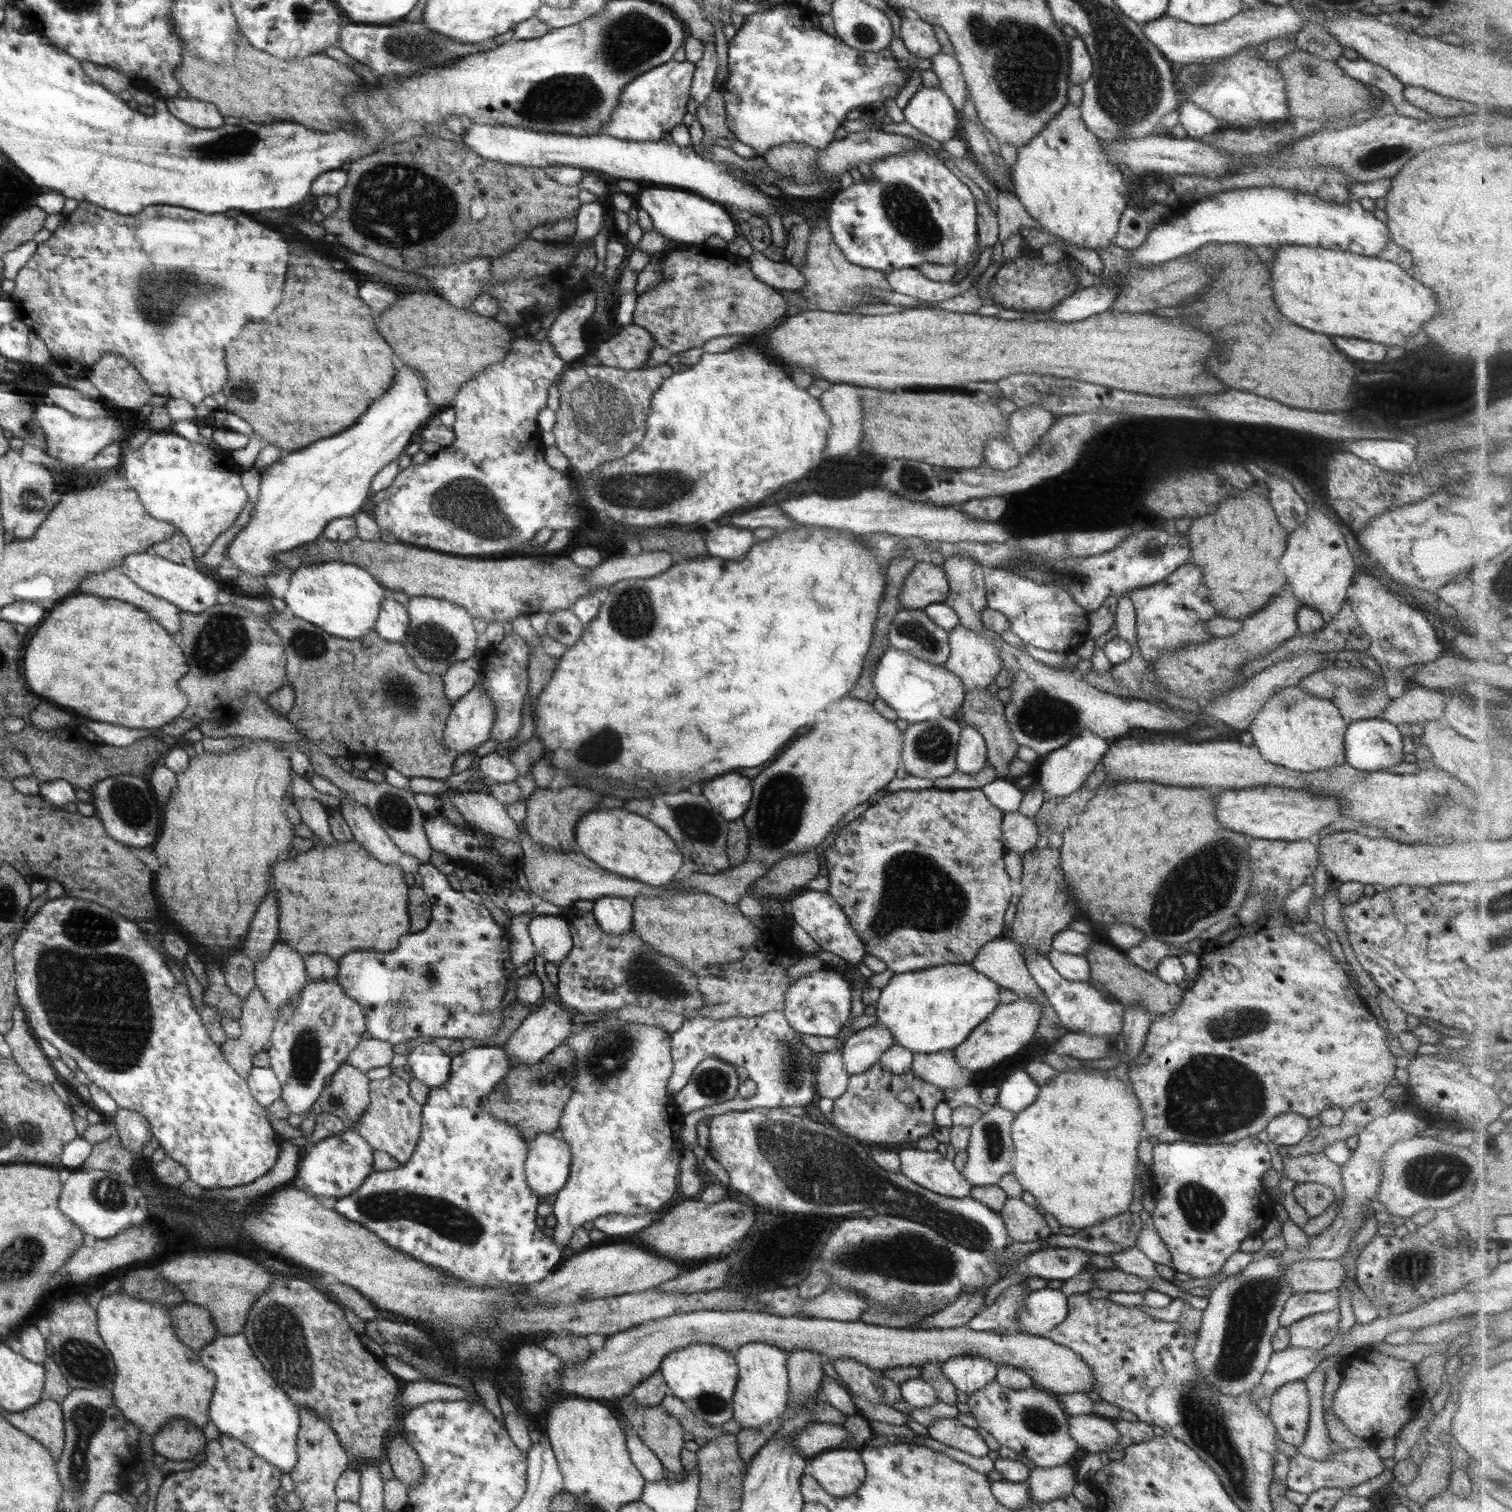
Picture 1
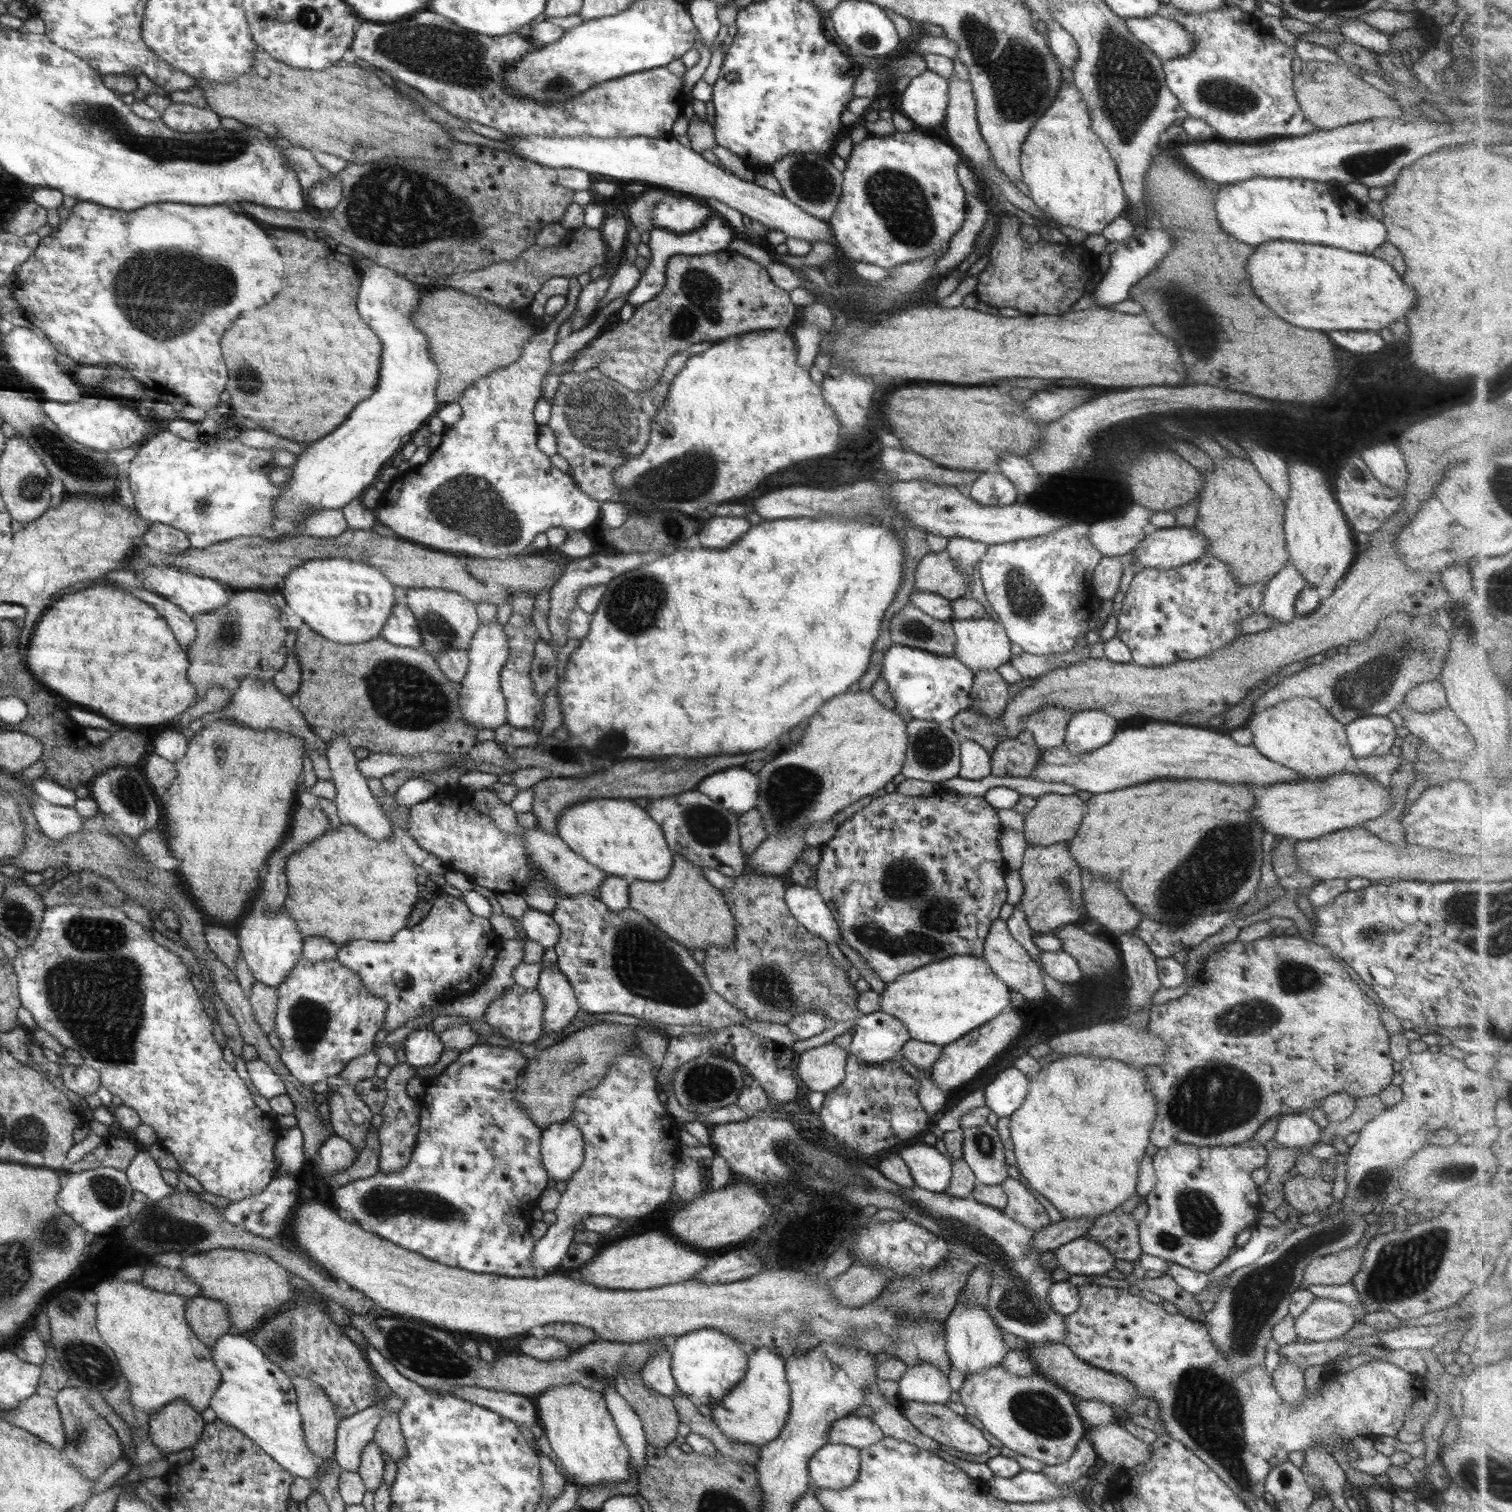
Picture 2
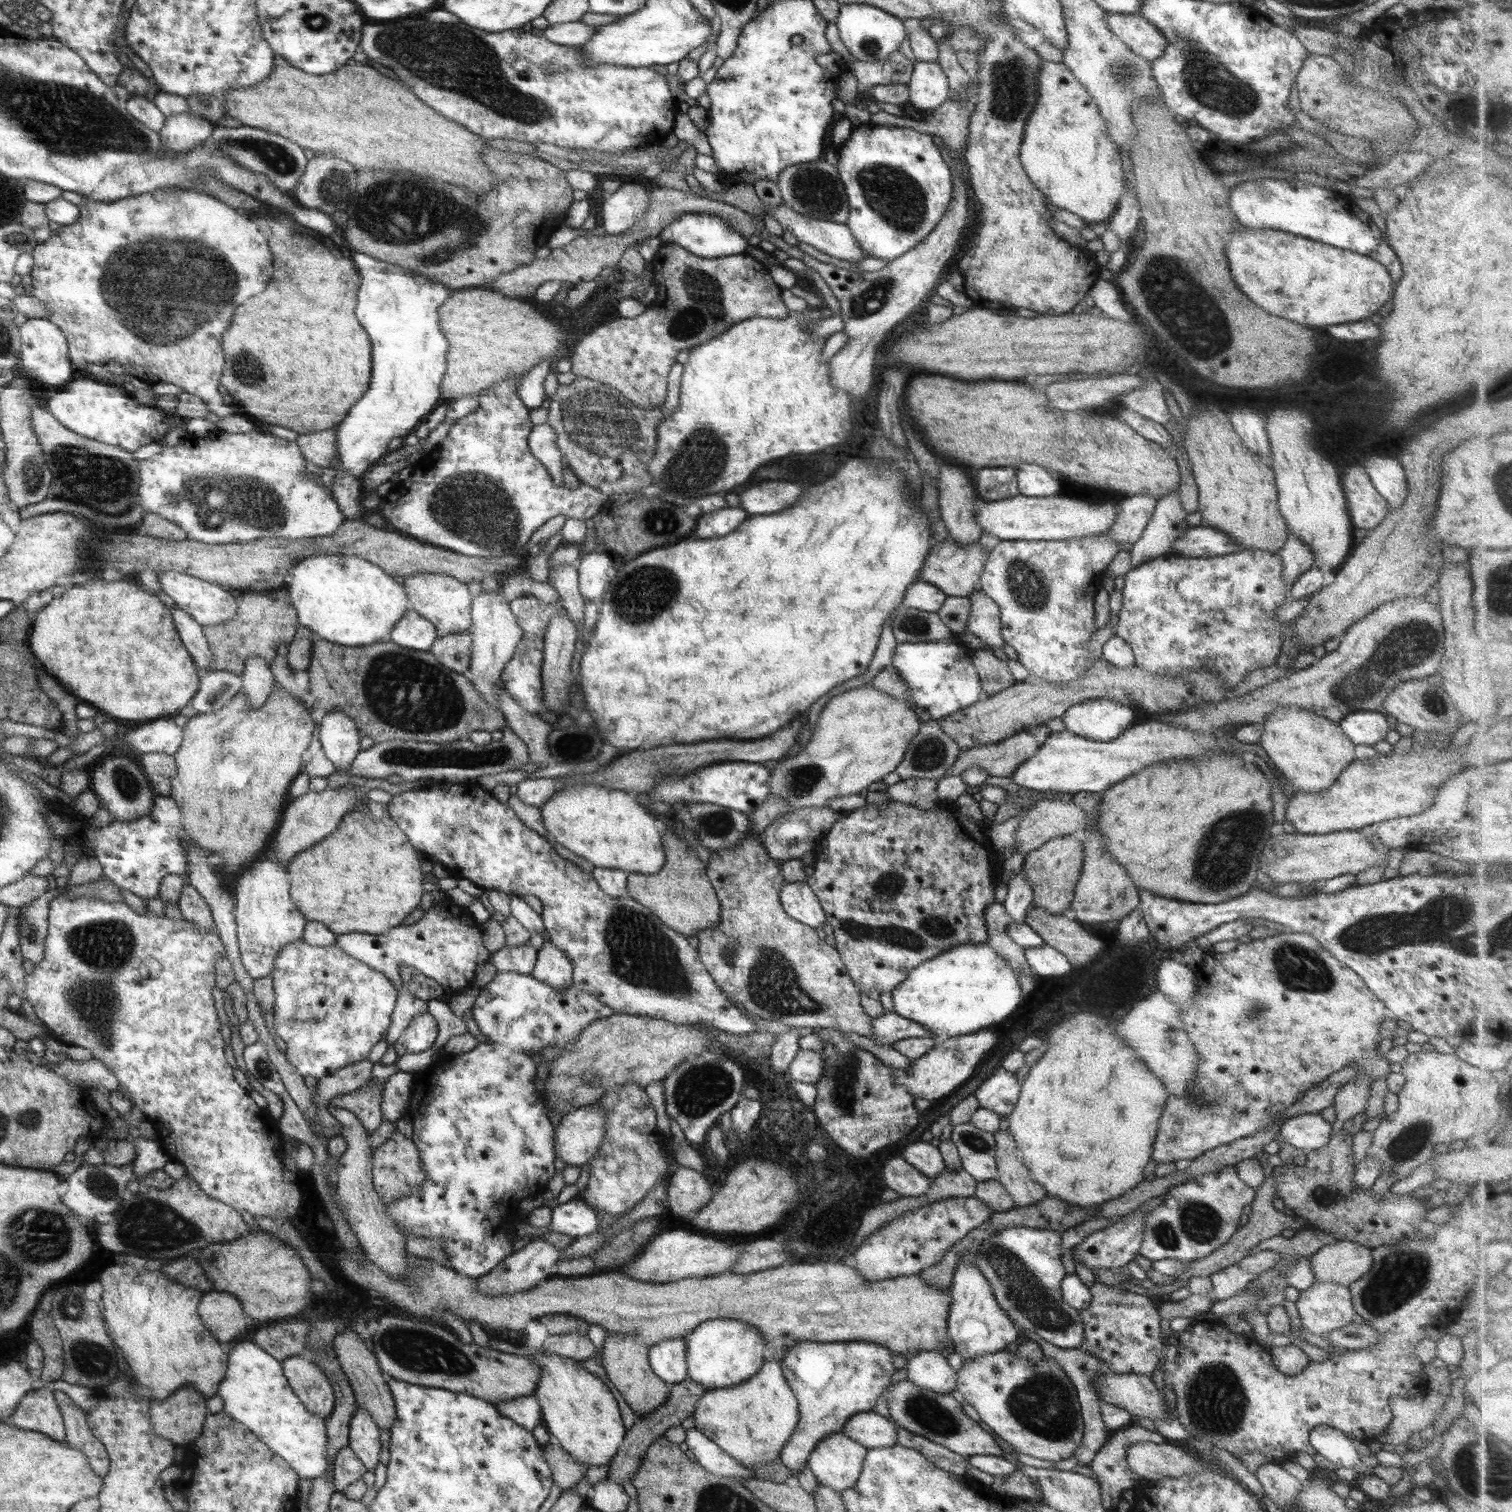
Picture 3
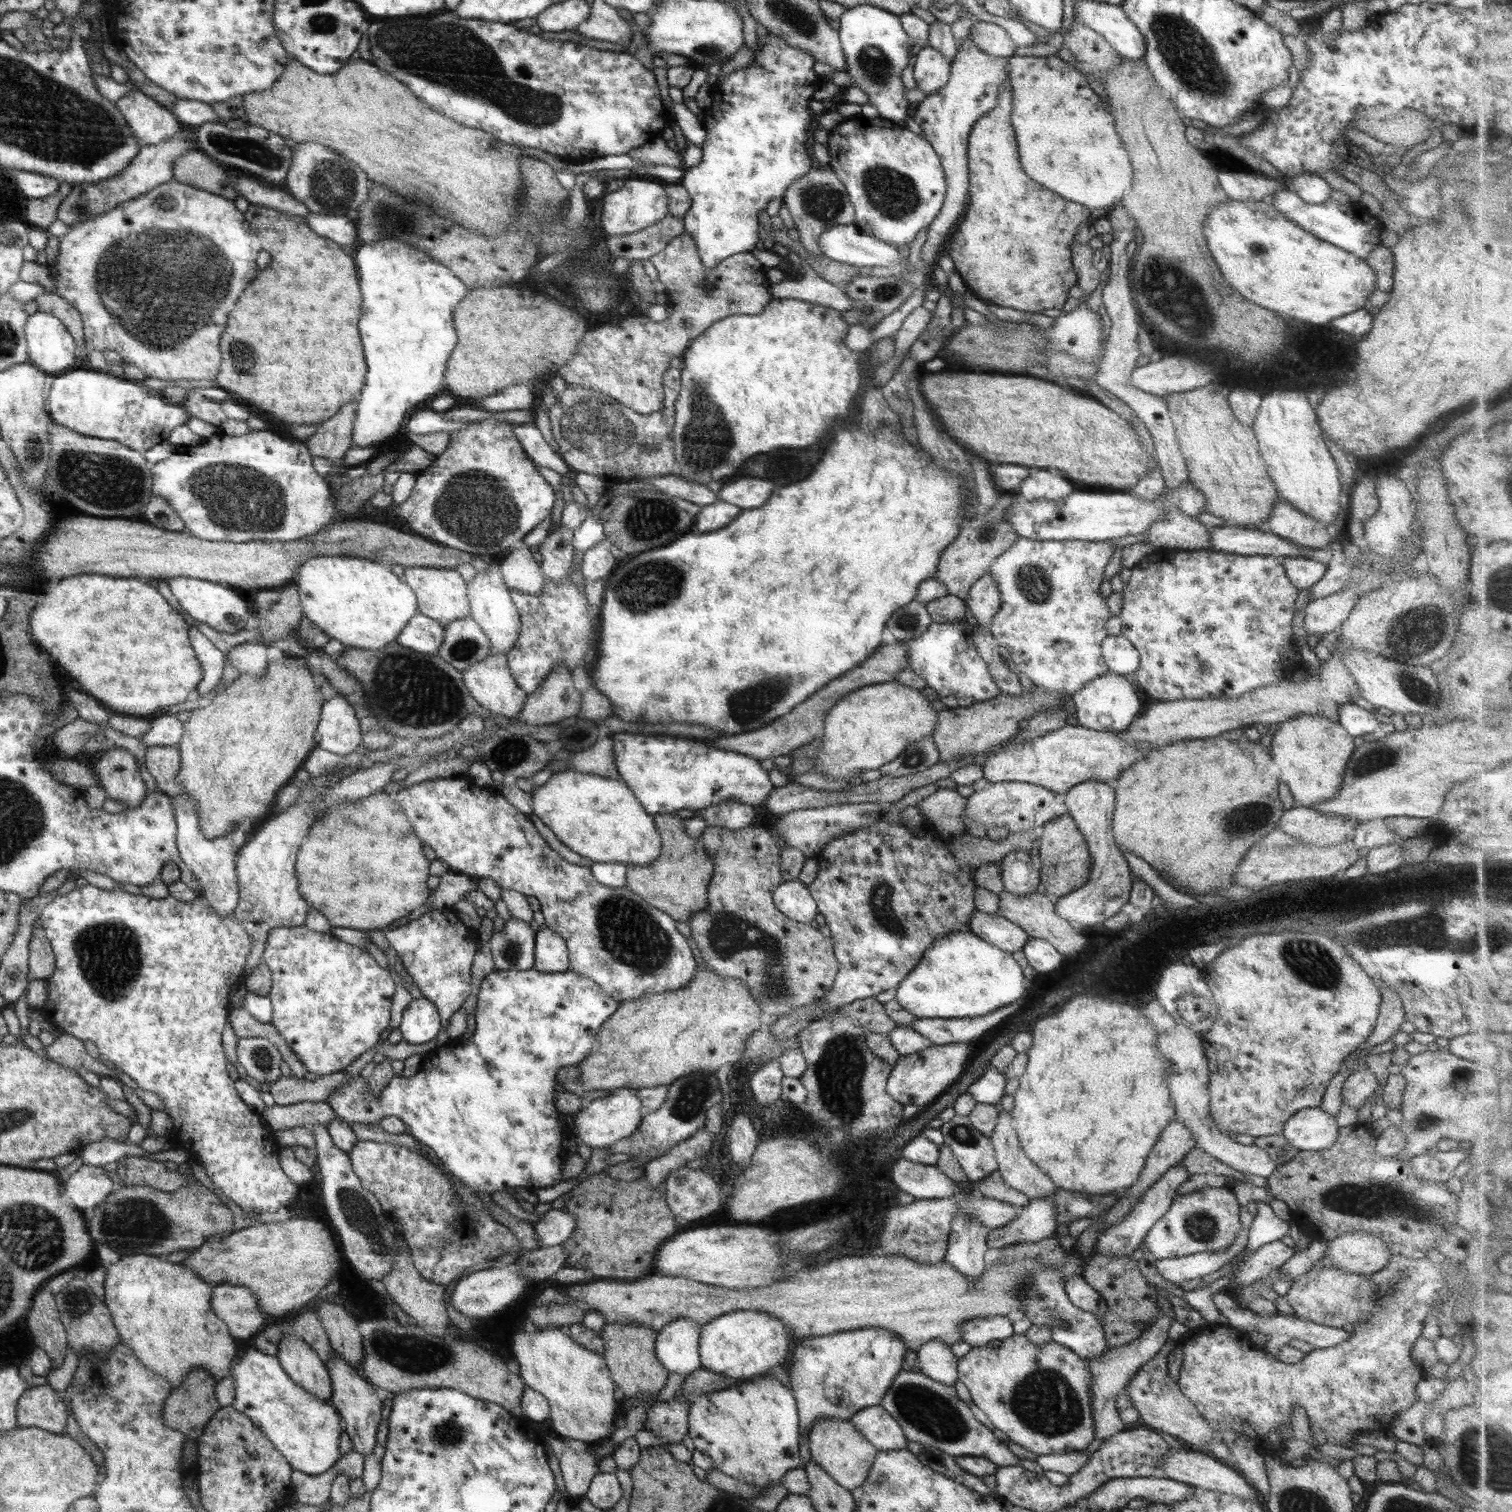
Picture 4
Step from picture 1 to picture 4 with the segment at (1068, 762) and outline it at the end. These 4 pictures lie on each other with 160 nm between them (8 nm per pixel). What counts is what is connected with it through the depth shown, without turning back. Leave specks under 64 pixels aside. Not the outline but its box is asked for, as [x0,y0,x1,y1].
[1071,671,1142,731]

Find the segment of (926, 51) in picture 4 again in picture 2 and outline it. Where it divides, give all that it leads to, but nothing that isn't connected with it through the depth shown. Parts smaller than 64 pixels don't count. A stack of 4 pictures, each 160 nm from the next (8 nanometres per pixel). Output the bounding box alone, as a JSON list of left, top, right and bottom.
[895,69,949,131]

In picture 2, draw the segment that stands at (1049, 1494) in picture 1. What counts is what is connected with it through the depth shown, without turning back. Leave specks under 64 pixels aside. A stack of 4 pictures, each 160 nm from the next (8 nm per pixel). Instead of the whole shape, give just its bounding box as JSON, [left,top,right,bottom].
[1043,1438,1100,1495]

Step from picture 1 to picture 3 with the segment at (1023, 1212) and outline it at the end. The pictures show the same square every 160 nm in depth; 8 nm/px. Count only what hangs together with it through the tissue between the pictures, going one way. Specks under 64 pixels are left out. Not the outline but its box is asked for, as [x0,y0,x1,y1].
[994,1129,1048,1206]

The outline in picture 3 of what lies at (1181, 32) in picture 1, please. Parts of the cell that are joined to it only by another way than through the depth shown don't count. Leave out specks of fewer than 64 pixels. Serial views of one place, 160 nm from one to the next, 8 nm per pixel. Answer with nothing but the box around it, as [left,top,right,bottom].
[1105,13,1167,62]

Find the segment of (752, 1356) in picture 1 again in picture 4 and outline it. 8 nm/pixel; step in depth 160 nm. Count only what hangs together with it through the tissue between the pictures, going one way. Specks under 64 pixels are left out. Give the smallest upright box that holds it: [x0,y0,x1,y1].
[687,1377,802,1490]

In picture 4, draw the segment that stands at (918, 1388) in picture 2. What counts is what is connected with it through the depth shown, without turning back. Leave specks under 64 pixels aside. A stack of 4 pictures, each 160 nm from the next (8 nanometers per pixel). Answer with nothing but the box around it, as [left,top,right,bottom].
[916,1340,959,1387]

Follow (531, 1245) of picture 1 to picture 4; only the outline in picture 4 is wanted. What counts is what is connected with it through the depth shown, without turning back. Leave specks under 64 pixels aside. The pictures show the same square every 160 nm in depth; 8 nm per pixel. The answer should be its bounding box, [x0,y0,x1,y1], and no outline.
[325,968,620,1193]

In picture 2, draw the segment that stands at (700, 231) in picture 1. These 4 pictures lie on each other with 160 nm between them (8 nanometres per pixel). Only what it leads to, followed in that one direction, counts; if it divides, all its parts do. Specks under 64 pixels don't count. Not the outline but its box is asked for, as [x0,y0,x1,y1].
[653,196,718,233]

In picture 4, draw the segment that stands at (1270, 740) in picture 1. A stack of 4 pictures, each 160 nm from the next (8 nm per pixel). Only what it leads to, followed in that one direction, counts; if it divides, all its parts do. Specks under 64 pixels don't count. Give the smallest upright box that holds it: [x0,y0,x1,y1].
[1271,715,1356,807]

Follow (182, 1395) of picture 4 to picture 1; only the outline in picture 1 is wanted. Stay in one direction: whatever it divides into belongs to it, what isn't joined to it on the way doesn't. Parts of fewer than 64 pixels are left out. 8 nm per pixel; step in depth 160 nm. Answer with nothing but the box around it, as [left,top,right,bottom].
[152,1419,206,1460]

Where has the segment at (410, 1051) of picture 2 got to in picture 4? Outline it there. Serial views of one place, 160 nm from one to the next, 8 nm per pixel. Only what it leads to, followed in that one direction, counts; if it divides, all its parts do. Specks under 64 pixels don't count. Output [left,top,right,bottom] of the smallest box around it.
[397,997,442,1044]

